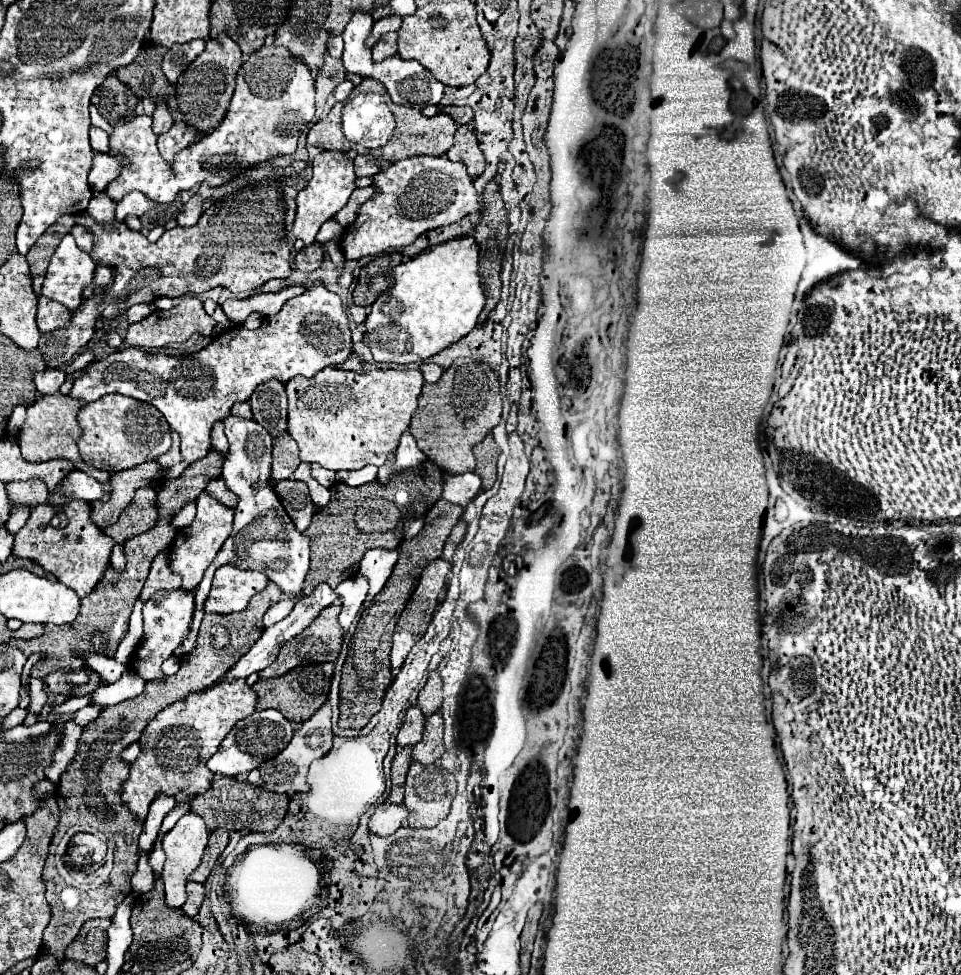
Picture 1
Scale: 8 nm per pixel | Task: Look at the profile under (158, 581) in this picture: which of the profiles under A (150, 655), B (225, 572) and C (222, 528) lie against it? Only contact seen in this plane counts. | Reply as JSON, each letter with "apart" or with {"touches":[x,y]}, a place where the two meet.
{"A":{"touches":[162,589]},"B":"apart","C":{"touches":[173,569]}}

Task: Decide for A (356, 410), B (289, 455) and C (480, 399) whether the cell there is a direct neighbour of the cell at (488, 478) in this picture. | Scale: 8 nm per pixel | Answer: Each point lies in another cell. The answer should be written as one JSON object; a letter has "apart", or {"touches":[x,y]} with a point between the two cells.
{"A":"apart","B":"apart","C":{"touches":[473,452]}}

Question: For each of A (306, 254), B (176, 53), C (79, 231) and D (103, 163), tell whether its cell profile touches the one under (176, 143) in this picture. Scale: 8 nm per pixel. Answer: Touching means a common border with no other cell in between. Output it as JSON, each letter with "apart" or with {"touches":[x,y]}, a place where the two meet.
{"A":"apart","B":"apart","C":"apart","D":"apart"}

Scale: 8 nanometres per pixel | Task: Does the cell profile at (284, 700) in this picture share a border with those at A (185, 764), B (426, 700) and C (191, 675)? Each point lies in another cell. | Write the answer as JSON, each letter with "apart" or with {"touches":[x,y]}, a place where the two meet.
{"A":{"touches":[256,697]},"B":"apart","C":"apart"}

